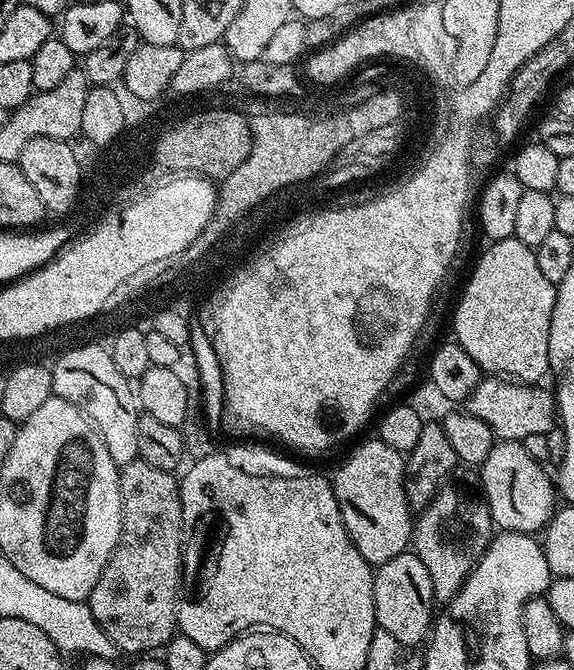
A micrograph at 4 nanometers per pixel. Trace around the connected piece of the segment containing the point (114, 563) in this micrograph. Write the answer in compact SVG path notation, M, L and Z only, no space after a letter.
M137 459L120 468L122 530L87 604L98 626L121 653L152 654L177 635L176 601L182 595L182 498L180 480Z

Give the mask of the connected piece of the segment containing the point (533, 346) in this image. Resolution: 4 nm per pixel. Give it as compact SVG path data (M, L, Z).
M515 238L510 240L498 240L487 245L489 248L480 256L480 261L472 268L472 273L468 276L468 281L464 284L464 293L460 296L460 301L456 304L456 313L452 316L452 328L456 331L455 343L462 346L462 350L474 357L485 373L495 374L501 378L511 378L517 382L540 382L543 376L549 375L548 355L550 354L550 322L554 314L554 302L556 301L557 285L550 283L542 274L542 269L538 267L538 258L535 251L524 245L523 242Z

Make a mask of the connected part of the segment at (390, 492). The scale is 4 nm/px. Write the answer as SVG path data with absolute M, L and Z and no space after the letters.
M372 438L365 444L360 444L344 460L344 465L333 475L330 486L334 490L336 507L342 514L344 530L350 534L354 546L358 546L358 554L366 558L366 562L379 566L390 562L398 554L402 554L409 547L414 536L414 513L408 506L408 499L404 493L404 466L406 460L401 453L383 444L379 438Z

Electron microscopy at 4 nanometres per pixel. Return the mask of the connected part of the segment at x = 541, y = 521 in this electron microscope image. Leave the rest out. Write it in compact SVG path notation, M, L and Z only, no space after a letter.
M500 440L492 445L490 454L479 465L478 484L484 487L482 499L487 504L492 523L497 529L536 534L547 528L552 513L558 507L558 489L550 472L548 476L544 468L547 467L541 461L530 458L523 443Z

